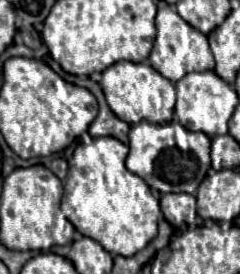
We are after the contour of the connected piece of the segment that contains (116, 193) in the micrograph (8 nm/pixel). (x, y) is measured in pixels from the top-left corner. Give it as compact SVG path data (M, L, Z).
M95 137L89 145L77 145L77 149L73 151L73 157L69 159L69 173L65 179L64 195L61 201L62 212L81 235L101 243L105 251L113 255L123 255L123 257L135 255L157 235L157 221L161 217L159 199L151 193L149 185L125 167L127 151L129 151L127 145L123 145L115 137Z

